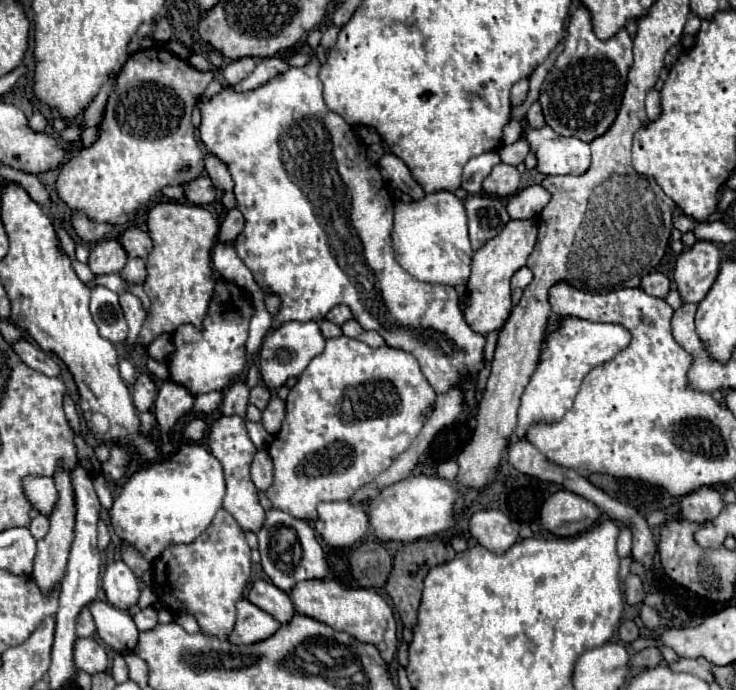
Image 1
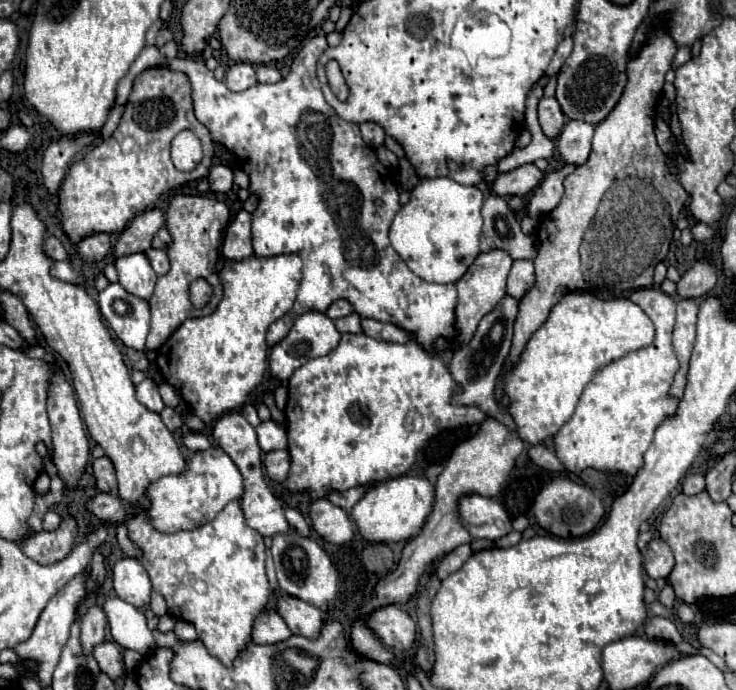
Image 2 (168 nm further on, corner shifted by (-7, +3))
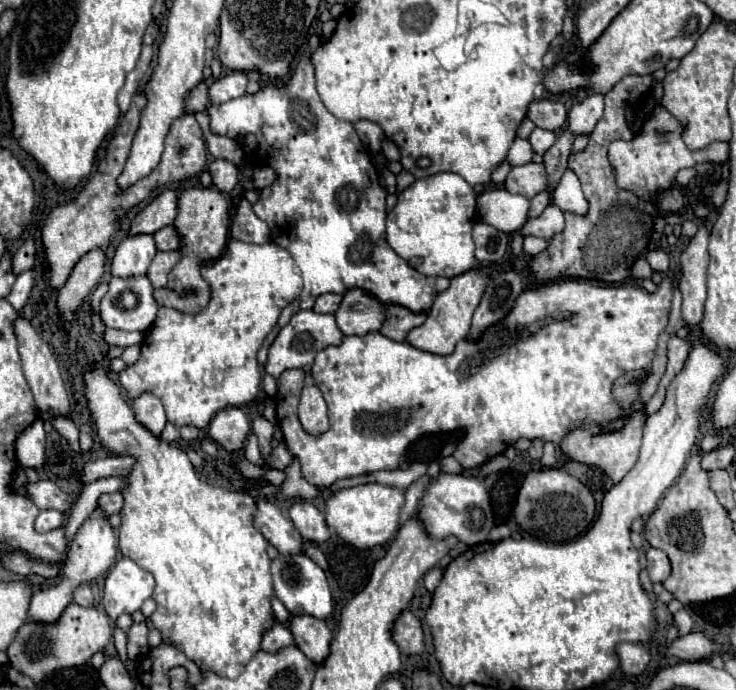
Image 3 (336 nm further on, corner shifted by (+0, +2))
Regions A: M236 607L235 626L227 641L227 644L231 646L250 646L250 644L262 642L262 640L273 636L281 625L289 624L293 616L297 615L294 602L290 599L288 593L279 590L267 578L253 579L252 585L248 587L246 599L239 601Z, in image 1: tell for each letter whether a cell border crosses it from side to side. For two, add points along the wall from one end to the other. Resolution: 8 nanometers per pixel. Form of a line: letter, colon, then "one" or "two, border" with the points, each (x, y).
A: two, border (246, 599), (272, 615), (282, 624)

